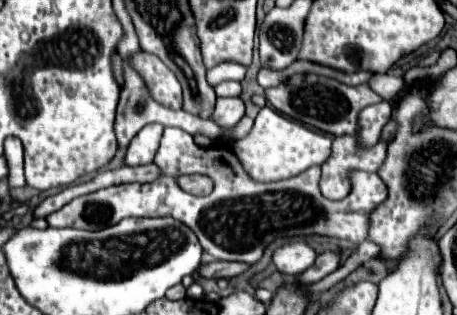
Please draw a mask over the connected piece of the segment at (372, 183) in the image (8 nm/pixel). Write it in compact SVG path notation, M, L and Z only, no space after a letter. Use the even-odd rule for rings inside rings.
M166 127L160 141L154 163L160 169L160 179L152 183L128 183L94 191L78 197L46 217L50 227L76 227L76 229L102 229L116 225L124 217L174 217L186 223L198 237L202 249L220 261L256 263L264 249L276 241L276 237L294 235L328 235L346 239L354 245L366 241L368 215L384 201L386 185L376 173L352 171L352 191L342 201L330 201L322 197L318 189L320 167L274 183L256 183L242 167L240 159L228 145L198 147L186 131ZM190 173L210 173L214 191L206 197L184 193L176 185L176 177Z

